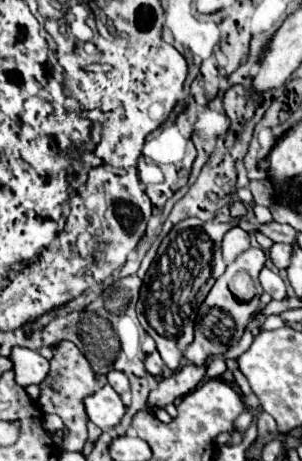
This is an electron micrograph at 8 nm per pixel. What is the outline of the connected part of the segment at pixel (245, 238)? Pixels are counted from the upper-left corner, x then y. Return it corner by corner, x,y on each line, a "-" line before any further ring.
233,227
225,237
223,237
223,259
225,263
231,263
235,261
243,251
249,249
249,235
239,229
239,227

